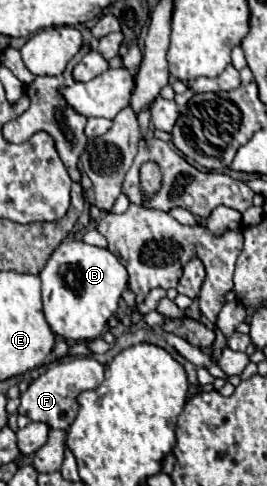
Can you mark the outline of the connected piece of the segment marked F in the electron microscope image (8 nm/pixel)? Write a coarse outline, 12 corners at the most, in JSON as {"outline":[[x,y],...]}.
{"outline":[[92,356],[58,362],[30,382],[18,414],[66,430],[76,396],[98,388]]}

